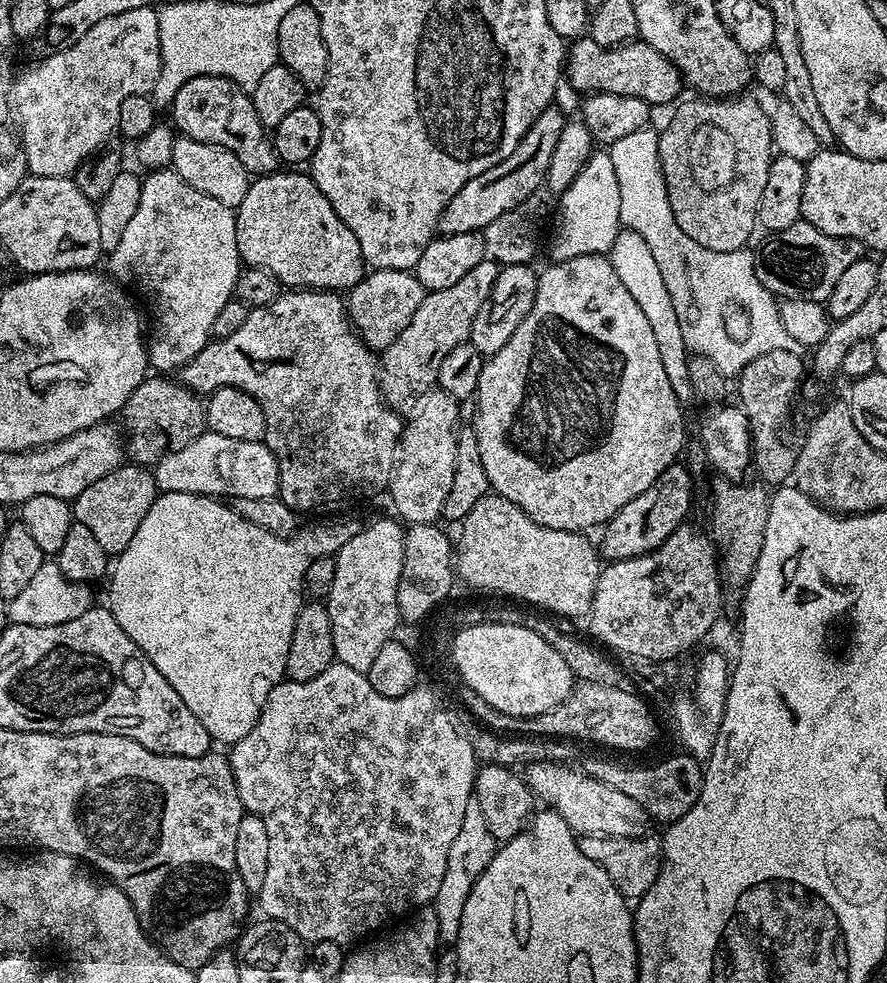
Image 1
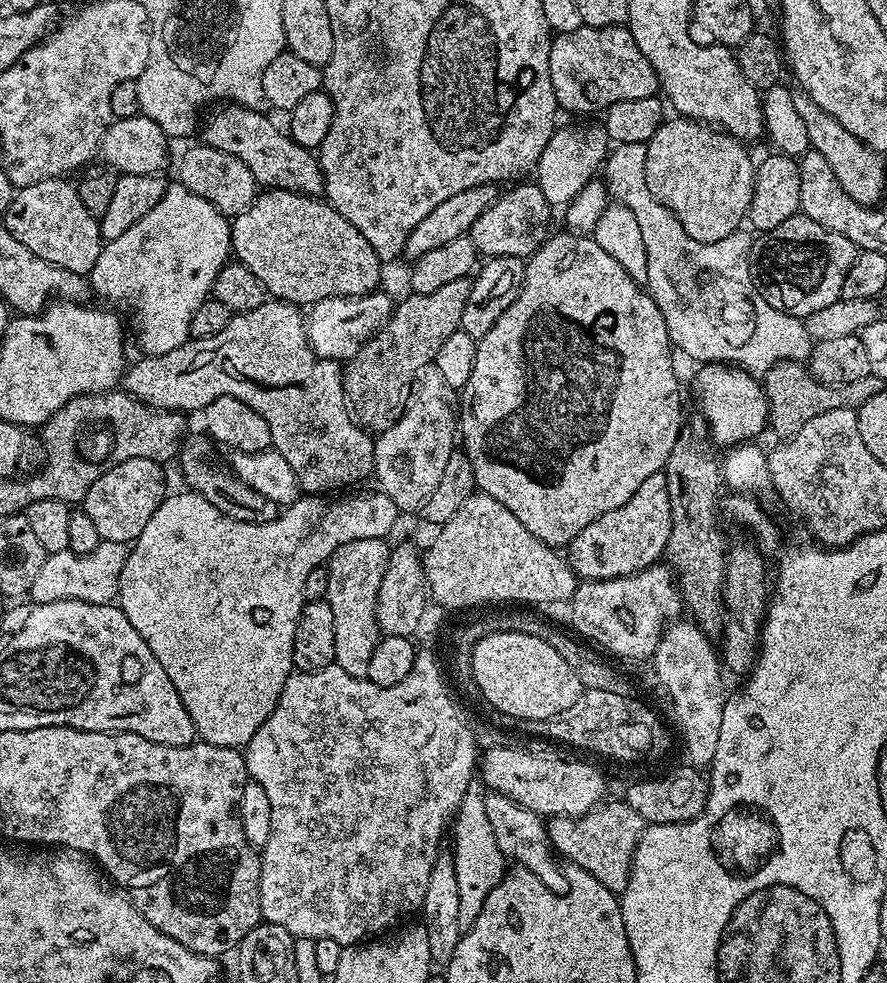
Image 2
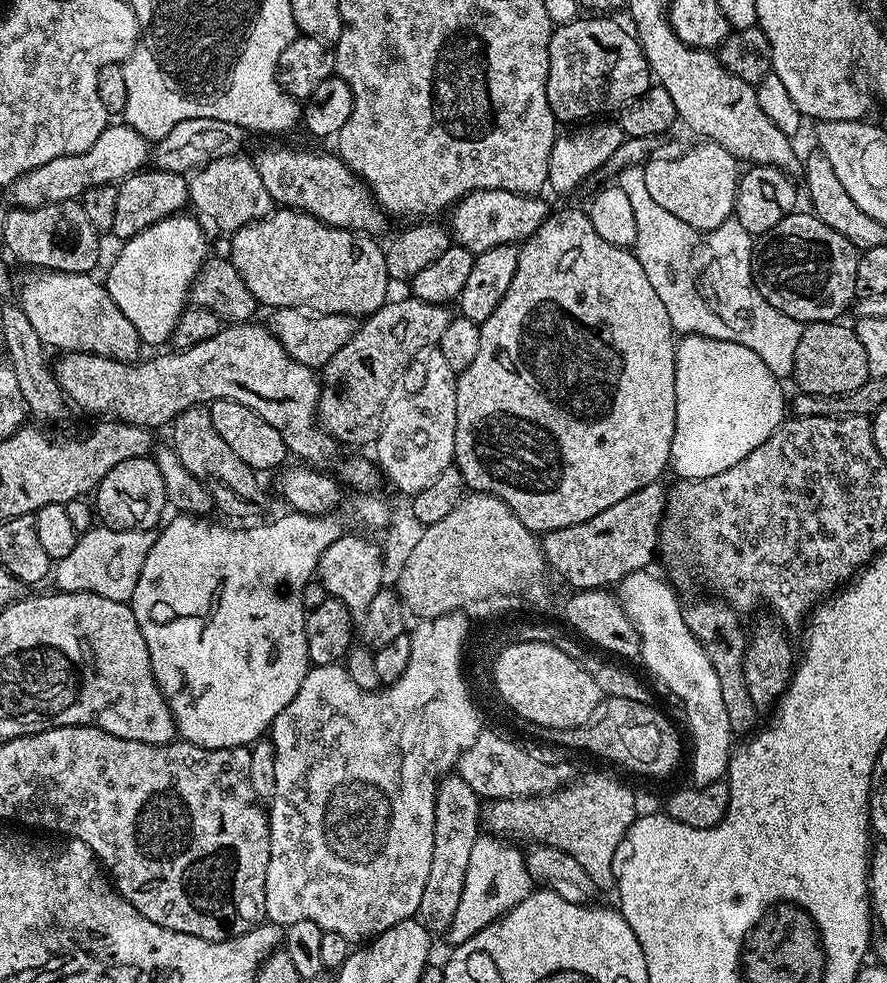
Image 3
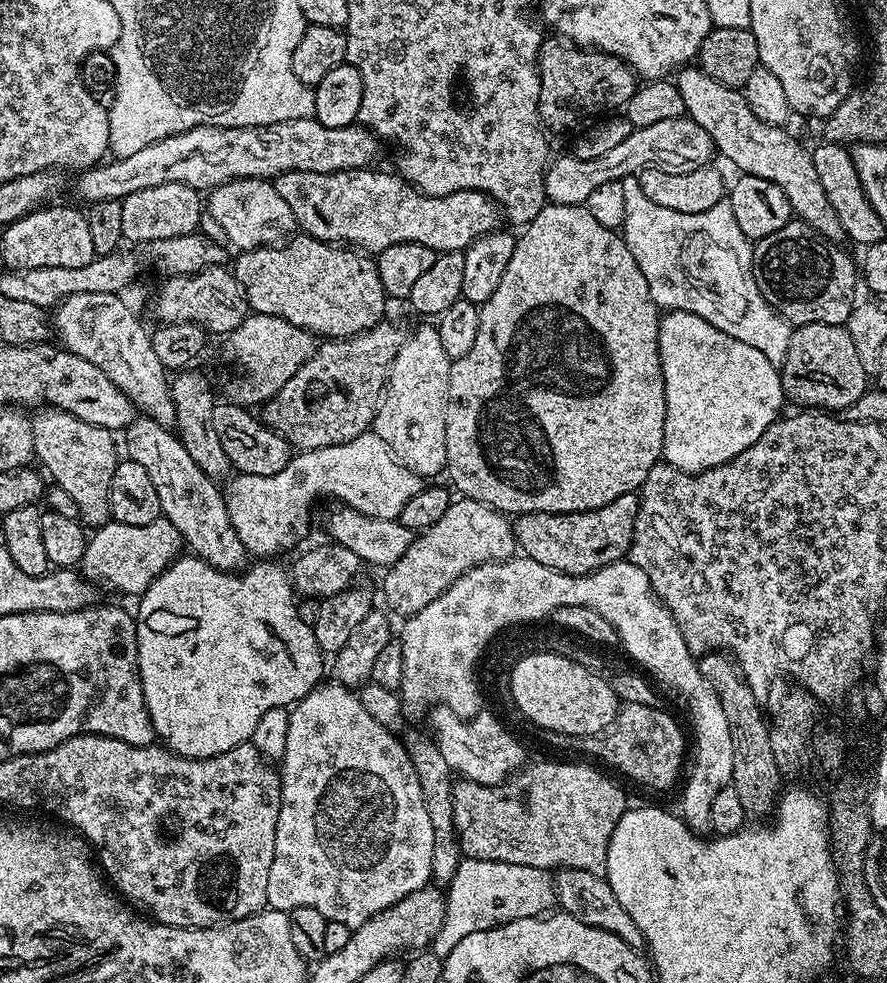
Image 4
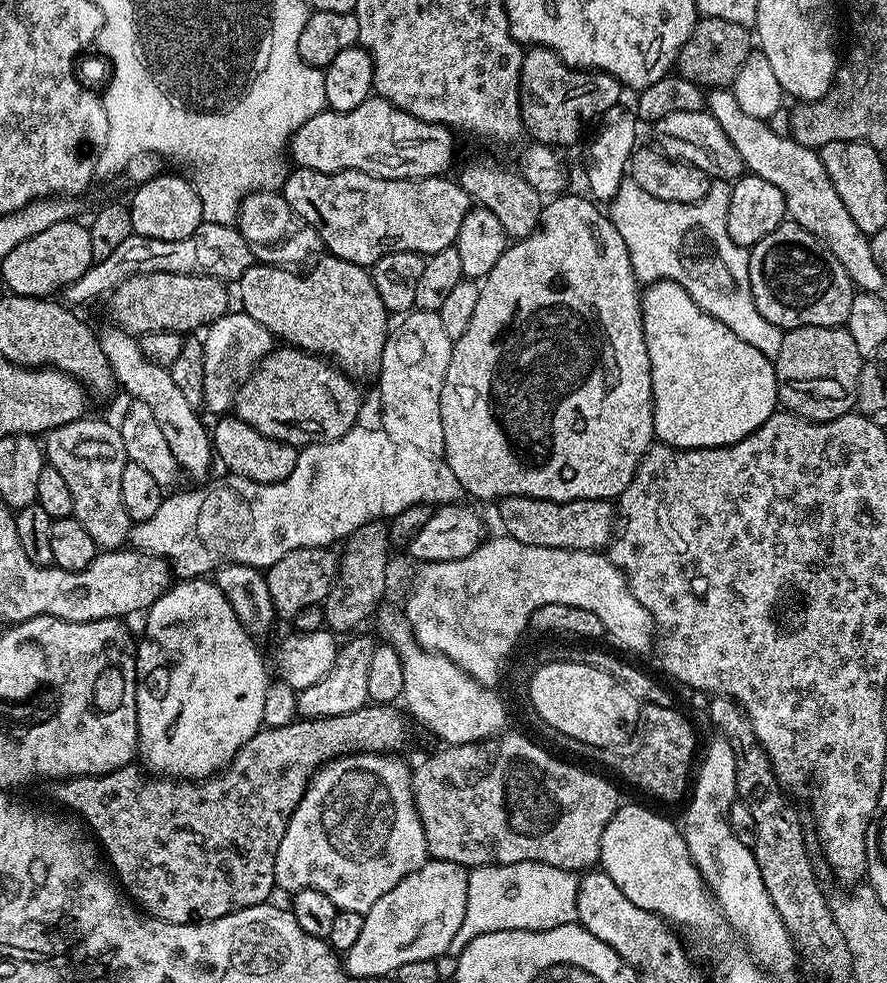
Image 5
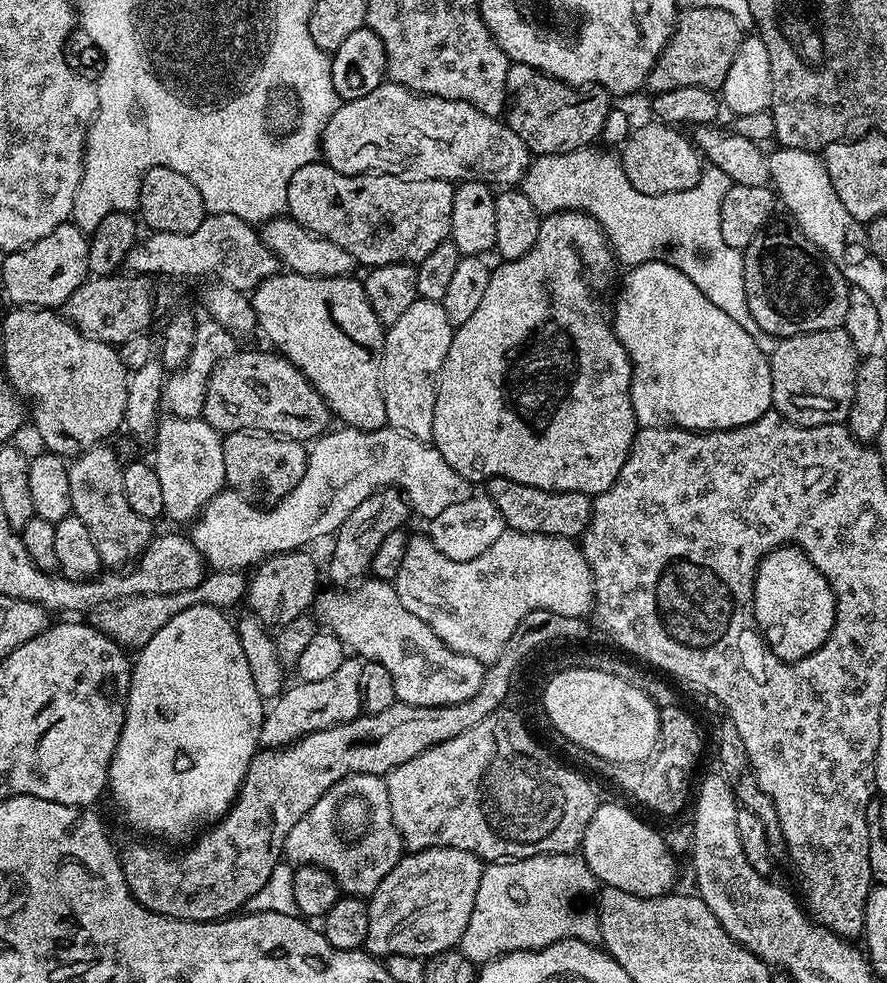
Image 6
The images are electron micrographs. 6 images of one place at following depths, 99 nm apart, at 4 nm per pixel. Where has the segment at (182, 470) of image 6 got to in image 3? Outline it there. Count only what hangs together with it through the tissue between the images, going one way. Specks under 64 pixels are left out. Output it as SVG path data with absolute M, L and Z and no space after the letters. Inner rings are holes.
M45 271L43 274L32 274L36 276L28 276L24 280L24 285L19 285L18 303L26 314L26 318L30 318L30 326L34 326L34 331L38 333L38 338L42 338L42 342L49 349L60 348L61 353L66 352L93 352L95 356L105 356L111 360L127 360L136 362L141 359L142 345L138 338L138 330L134 330L134 326L126 318L126 314L122 314L122 310L118 310L118 306L114 306L114 298L110 298L110 294L104 289L103 283L95 275L86 272L54 272Z

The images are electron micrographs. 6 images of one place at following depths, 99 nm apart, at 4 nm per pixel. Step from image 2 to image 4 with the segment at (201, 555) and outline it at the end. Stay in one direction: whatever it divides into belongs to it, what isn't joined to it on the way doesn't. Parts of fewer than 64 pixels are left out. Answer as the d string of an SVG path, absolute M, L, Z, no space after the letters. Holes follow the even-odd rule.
M184 554L173 560L168 569L154 583L149 584L148 589L139 597L140 609L135 609L134 612L138 670L150 720L159 743L163 747L177 752L180 756L201 760L222 754L239 744L247 744L254 734L254 726L258 726L258 722L262 719L262 714L266 714L266 710L295 705L296 701L312 691L314 682L321 679L320 661L325 660L325 653L320 651L318 642L312 639L312 625L302 622L302 618L298 618L296 609L298 596L294 591L289 569L285 565L283 568L282 565L276 563L280 562L272 558L260 558L249 563L242 574L237 574L218 570L195 554Z

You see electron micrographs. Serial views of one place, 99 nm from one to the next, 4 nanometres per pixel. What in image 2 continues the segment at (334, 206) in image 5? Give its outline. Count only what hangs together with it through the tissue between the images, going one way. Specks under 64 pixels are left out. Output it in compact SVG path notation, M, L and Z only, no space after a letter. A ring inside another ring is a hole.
M220 106L212 111L207 113L208 121L202 124L203 143L209 144L211 148L226 150L226 154L234 154L234 158L246 162L246 170L254 174L261 189L285 188L315 197L323 193L324 175L317 153L313 149L298 146L298 142L294 142L287 131L280 129L279 132L272 125L270 117L263 116L256 108L243 106ZM530 182L530 184L519 184L520 183L517 183L515 186L512 186L517 186L517 188L512 188L509 192L501 191L499 195L497 195L496 201L490 206L486 206L486 210L482 210L482 214L478 214L478 222L474 222L470 235L472 237L472 241L474 242L474 246L476 247L476 251L481 257L491 258L493 256L519 256L521 258L527 258L534 255L535 252L538 251L545 242L547 242L550 235L550 229L548 229L548 227L552 224L552 213L554 213L554 207L546 200L545 195L542 194L542 190L536 182Z

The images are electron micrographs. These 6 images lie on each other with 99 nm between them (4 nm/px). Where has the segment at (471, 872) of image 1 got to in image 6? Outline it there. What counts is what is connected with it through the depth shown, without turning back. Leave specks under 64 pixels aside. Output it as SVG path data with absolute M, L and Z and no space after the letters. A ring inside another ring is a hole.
M563 852L489 863L482 874L470 922L466 922L466 930L458 945L459 951L463 952L467 960L487 962L495 960L497 956L505 956L507 952L529 952L531 948L545 948L559 940L599 941L600 917L593 900L597 892L596 876L576 854Z

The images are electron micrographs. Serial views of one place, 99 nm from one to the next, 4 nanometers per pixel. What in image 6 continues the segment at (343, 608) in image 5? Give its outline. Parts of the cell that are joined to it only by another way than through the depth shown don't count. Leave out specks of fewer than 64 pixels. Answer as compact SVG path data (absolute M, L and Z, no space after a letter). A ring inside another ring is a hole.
M382 488L379 492L370 494L370 498L363 500L342 522L342 526L334 534L332 544L332 557L328 560L328 576L333 585L348 586L353 582L369 575L374 550L382 544L382 538L394 530L407 525L410 509L404 493L399 488Z

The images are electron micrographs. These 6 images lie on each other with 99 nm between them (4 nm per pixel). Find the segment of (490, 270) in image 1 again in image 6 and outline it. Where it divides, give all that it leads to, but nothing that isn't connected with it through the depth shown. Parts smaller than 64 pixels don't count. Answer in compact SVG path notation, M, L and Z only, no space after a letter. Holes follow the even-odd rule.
M237 351L214 366L204 395L202 417L221 434L259 432L311 442L329 431L328 404L288 359L275 351Z

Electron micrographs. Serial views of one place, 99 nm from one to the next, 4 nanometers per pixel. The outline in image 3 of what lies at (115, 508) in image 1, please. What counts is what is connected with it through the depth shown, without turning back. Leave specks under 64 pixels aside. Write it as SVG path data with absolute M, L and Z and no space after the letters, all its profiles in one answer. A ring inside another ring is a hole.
M151 455L126 458L126 462L118 462L118 466L114 466L114 470L110 470L106 478L102 478L94 493L94 512L99 523L105 528L113 528L115 532L118 530L147 532L155 529L161 523L160 515L163 514L164 508L168 507L166 482L162 482L162 470L158 470L156 461Z

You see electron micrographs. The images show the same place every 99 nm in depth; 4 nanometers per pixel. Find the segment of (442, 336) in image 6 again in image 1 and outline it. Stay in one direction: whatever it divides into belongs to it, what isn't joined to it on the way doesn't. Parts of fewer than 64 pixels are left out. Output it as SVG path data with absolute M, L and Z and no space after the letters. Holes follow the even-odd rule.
M433 386L427 392L423 392L411 408L412 417L409 420L407 417L396 449L390 493L392 492L392 504L396 507L395 515L405 525L431 524L443 513L446 494L450 492L450 482L454 480L454 450L458 425L461 423L459 422L461 405L450 394L446 394L446 390Z

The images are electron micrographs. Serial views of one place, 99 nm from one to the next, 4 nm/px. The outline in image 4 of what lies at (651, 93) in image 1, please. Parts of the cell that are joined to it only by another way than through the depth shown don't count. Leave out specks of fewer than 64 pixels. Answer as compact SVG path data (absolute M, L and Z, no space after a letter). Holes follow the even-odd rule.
M546 38L541 42L536 65L540 71L540 118L545 129L551 131L553 128L556 132L564 132L575 124L583 125L593 118L612 114L615 108L623 109L638 87L638 77L626 61L599 50L581 48L560 38Z

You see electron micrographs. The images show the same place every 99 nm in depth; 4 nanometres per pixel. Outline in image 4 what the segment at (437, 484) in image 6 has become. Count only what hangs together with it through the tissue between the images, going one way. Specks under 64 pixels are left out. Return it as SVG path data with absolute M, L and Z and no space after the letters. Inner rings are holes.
M369 430L338 446L297 451L292 461L282 470L278 470L278 474L236 474L227 484L223 489L226 510L242 546L253 557L276 558L279 557L279 552L294 547L300 536L307 534L308 511L315 506L319 496L333 496L333 501L360 511L362 515L395 520L402 514L402 506L406 506L406 502L410 502L410 498L420 492L422 480L393 456L390 446L386 446L386 442L382 442L382 438L378 438L375 431ZM161 518L146 526L109 522L99 525L89 535L82 575L85 580L92 581L101 589L113 588L116 592L125 592L126 595L136 598L168 569L169 564L181 552L182 539L169 520Z

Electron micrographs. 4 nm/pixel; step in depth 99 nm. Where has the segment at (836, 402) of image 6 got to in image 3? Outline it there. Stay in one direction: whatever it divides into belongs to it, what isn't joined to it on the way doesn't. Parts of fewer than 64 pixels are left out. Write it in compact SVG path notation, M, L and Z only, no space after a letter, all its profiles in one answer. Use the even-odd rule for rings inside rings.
M818 320L804 324L802 338L798 338L798 350L794 350L794 370L791 379L796 380L801 393L809 396L841 396L858 390L869 379L866 366L866 350L858 342L855 331L844 322Z

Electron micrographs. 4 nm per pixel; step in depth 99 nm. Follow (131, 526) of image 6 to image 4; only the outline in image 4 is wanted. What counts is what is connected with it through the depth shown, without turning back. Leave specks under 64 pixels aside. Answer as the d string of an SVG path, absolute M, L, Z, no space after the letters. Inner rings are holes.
M44 406L39 409L31 417L32 422L32 433L34 434L34 450L36 451L36 460L38 461L39 467L43 469L45 473L46 471L52 475L51 483L55 485L57 488L61 488L62 490L66 490L66 494L70 494L74 497L74 502L78 506L78 510L80 511L79 519L83 521L85 525L88 526L99 526L102 524L109 523L112 520L112 506L110 504L110 486L112 479L114 478L114 470L116 469L118 463L118 455L116 456L116 444L118 448L118 440L114 437L113 429L111 428L103 428L102 426L94 426L90 422L82 422L82 418L74 418L74 414L70 414L69 412L63 412L60 408L53 408L51 406Z

